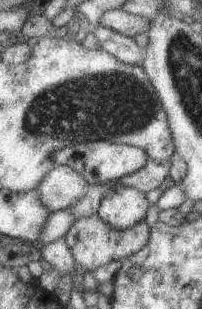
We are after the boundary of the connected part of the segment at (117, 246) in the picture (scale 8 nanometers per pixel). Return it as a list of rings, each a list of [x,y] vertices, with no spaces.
[[[101,214],[77,219],[72,228],[67,232],[67,243],[74,251],[78,264],[88,271],[96,270],[104,265],[112,264],[116,260],[128,259],[138,254],[150,244],[153,228],[148,221],[137,224],[128,230],[117,229],[116,226],[104,220]]]

